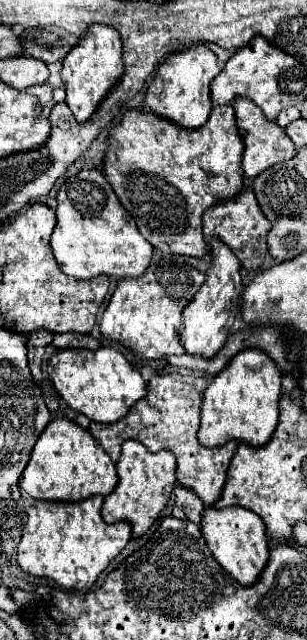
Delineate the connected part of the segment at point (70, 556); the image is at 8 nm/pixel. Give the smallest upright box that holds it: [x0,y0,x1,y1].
[16,496,132,590]

